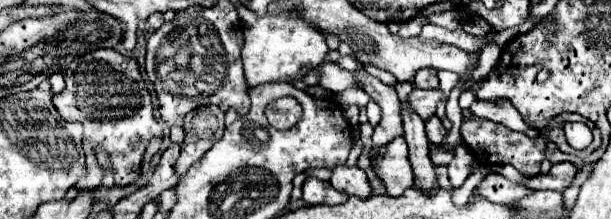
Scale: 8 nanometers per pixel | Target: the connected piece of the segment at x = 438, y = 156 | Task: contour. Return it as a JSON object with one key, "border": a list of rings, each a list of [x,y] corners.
{"border":[[[430,143],[430,145],[428,145],[428,151],[430,151],[430,159],[432,159],[434,167],[438,167],[438,165],[448,165],[448,163],[454,159],[453,151],[442,151],[440,145],[436,145],[436,143]]]}

